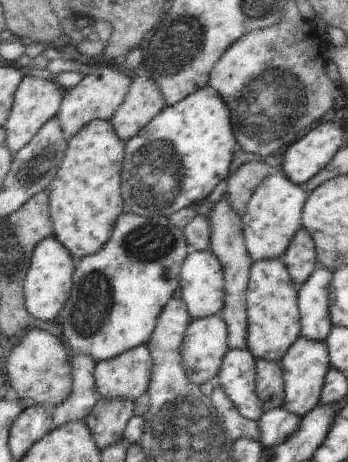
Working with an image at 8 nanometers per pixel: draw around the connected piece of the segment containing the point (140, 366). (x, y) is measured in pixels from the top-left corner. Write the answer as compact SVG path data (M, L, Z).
M147 345L130 349L114 359L98 361L94 371L96 391L104 399L132 399L146 393L153 359Z

